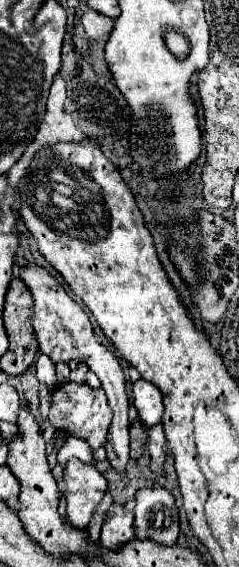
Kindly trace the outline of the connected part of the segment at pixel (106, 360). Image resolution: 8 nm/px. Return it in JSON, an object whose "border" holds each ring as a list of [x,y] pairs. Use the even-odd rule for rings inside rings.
{"border":[[[37,264],[21,266],[19,274],[21,274],[21,280],[25,282],[25,286],[33,294],[35,306],[33,306],[31,326],[33,326],[35,338],[39,342],[39,352],[47,354],[51,360],[55,360],[55,364],[71,362],[71,360],[83,362],[101,380],[101,388],[105,390],[105,394],[109,398],[109,406],[113,408],[113,422],[111,422],[111,428],[107,434],[107,444],[105,444],[107,460],[111,462],[111,466],[115,466],[115,470],[123,472],[129,462],[129,420],[127,420],[129,398],[125,392],[125,376],[123,376],[123,370],[121,370],[115,354],[97,342],[87,312],[67,294],[67,290],[63,288],[63,284],[57,278],[53,278],[45,268],[41,268]]]}

